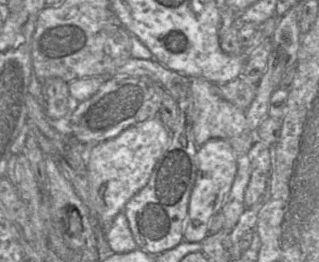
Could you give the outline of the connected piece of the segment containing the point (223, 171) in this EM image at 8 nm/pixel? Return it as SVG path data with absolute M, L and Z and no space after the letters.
M212 139L197 151L198 175L190 196L183 237L187 242L201 243L208 233L211 217L221 211L237 173L237 161L229 140Z

